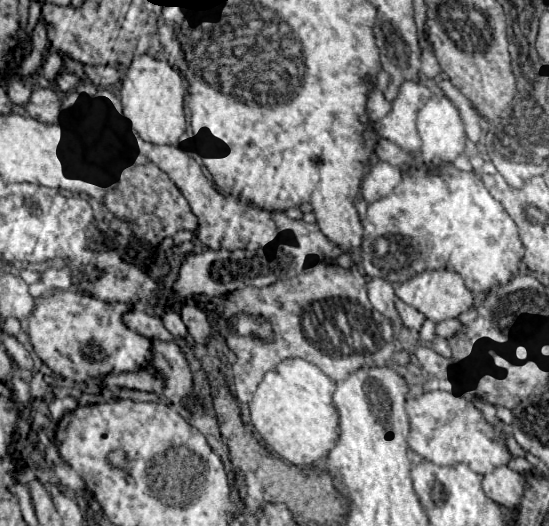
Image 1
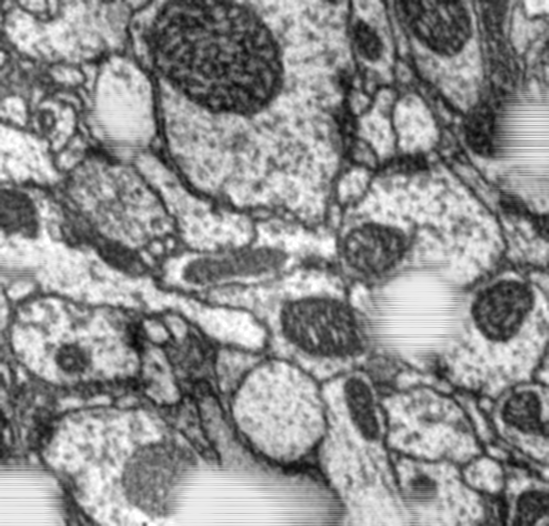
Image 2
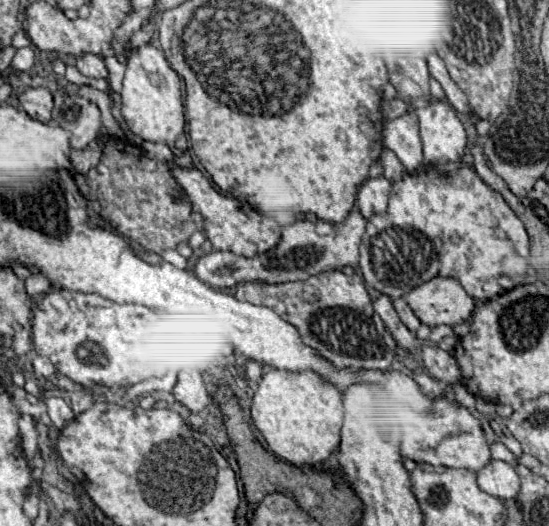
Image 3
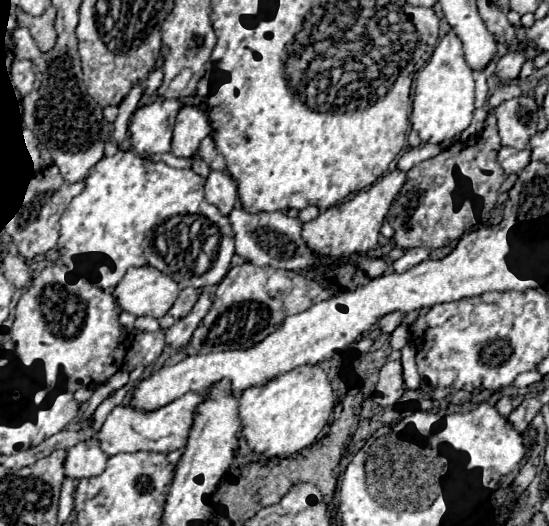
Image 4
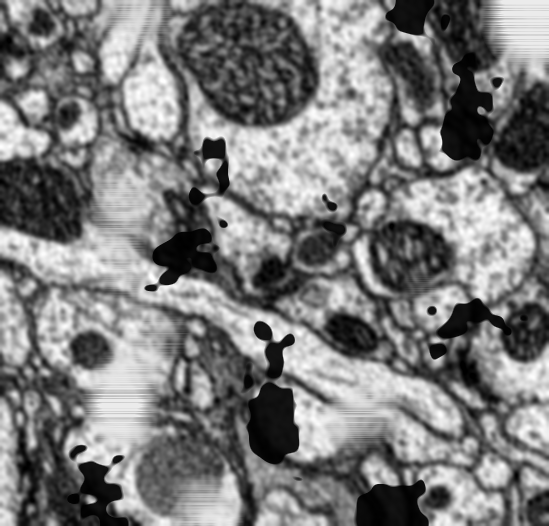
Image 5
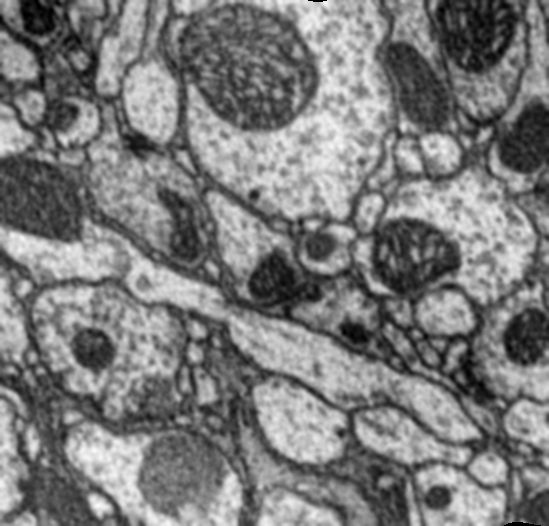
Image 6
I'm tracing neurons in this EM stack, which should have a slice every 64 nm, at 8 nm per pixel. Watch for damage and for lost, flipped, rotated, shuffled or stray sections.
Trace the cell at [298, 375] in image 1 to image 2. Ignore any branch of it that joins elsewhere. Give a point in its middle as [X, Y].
[279, 408]

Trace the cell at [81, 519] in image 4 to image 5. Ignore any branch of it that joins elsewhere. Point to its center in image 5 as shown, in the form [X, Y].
[464, 525]

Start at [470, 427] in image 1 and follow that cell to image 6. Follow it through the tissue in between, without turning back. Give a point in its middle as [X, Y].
[386, 431]

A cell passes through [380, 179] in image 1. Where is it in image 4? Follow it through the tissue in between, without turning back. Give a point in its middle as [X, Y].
[220, 191]

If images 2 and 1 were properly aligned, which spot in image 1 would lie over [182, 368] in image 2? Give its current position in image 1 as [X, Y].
[202, 367]

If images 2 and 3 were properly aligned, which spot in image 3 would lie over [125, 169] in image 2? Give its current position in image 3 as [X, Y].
[151, 166]

